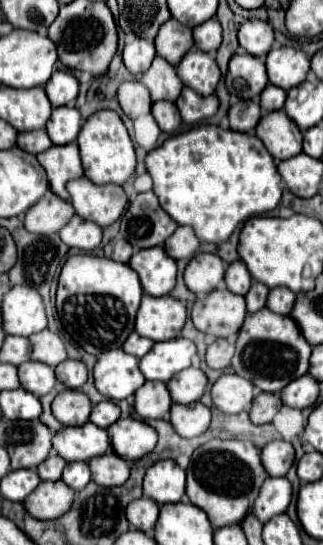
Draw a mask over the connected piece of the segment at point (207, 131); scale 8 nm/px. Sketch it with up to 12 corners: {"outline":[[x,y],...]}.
{"outline":[[199,124],[147,152],[161,208],[201,242],[271,212],[257,136]]}

